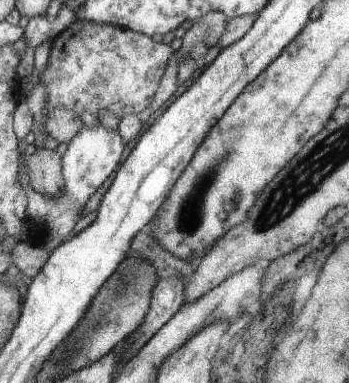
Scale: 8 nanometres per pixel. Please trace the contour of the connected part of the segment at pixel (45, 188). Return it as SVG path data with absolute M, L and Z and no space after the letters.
M38 148L31 156L24 158L23 164L28 169L29 185L34 190L47 196L57 196L63 186L61 157L57 150Z

